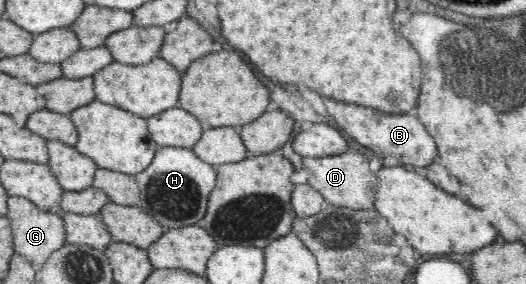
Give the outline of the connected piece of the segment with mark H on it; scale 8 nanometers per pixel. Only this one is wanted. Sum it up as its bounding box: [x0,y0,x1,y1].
[135,147,215,231]

